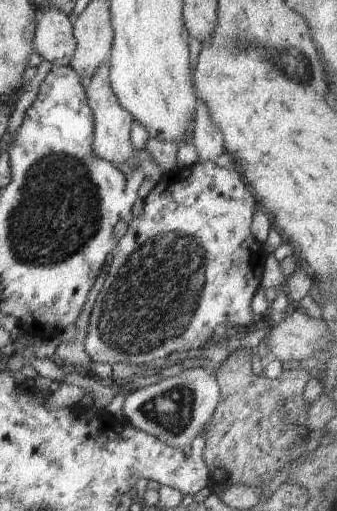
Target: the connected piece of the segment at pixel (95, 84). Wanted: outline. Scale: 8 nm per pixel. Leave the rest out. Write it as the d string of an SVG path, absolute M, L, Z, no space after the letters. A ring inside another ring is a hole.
M108 62L100 64L97 72L89 77L89 84L85 88L85 92L88 105L93 111L95 131L93 139L94 153L115 166L124 163L124 161L126 162L130 157L139 157L139 154L132 147L130 141L133 117L119 104L112 91L109 80Z

